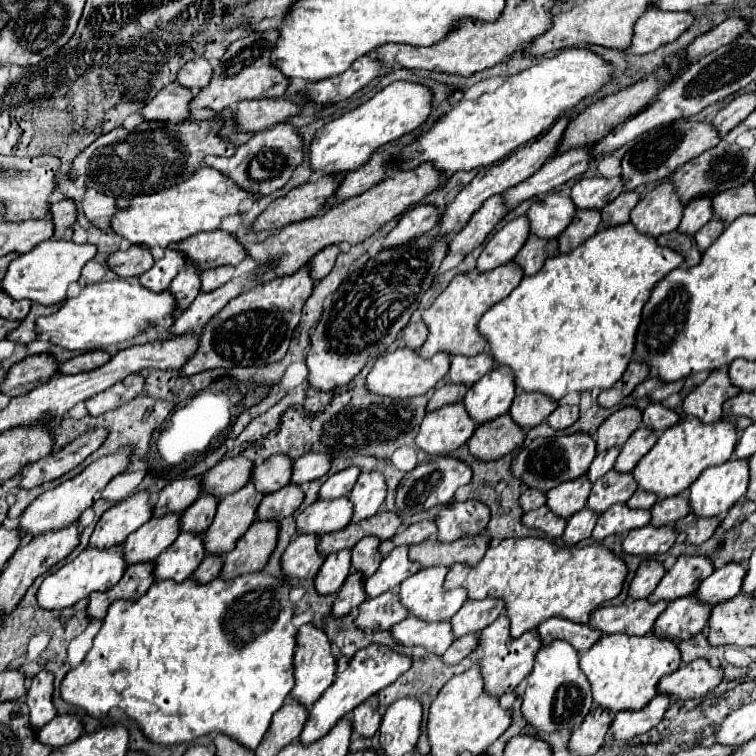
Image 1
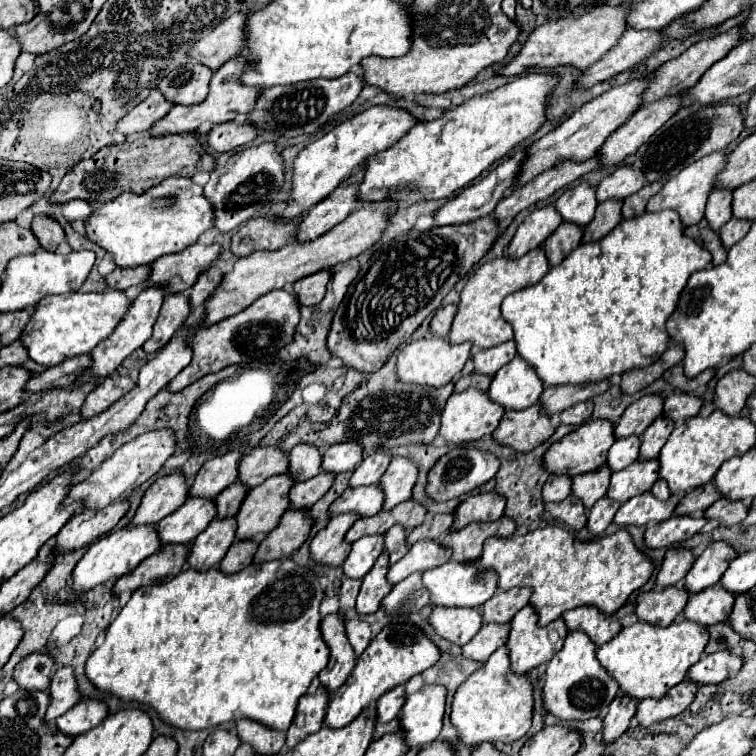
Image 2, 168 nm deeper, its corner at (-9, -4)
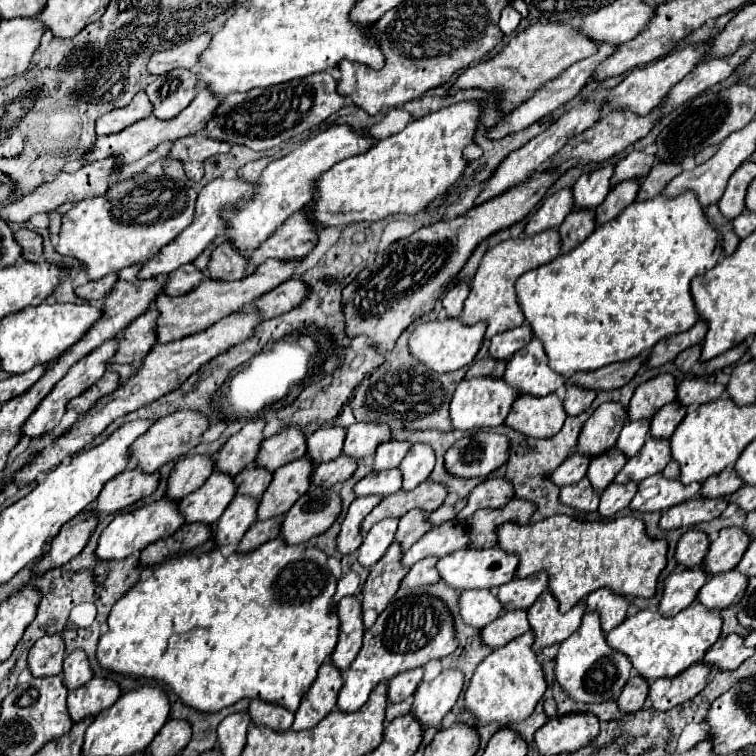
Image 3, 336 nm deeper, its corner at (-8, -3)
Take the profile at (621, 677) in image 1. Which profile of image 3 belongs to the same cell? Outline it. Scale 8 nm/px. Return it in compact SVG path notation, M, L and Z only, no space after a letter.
M698 601L680 611L674 617L662 617L658 611L638 611L636 615L624 619L616 629L606 635L606 641L612 649L626 655L638 675L646 681L654 679L672 679L678 677L692 663L700 661L702 655L716 643L720 637L722 619L718 611L704 609Z

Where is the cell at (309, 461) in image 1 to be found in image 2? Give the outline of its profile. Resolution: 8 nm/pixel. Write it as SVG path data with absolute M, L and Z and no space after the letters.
M333 444L323 456L323 470L341 474L355 470L363 460L363 448L359 444Z

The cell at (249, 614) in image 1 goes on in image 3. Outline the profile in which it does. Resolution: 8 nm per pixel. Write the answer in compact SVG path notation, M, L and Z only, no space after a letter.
M280 537L264 543L262 547L254 549L252 553L246 553L246 555L232 553L230 557L224 557L218 549L214 549L214 551L202 553L202 555L186 553L186 555L172 557L172 559L164 561L162 565L158 565L146 581L138 581L136 587L132 587L112 607L112 613L108 617L108 631L98 641L96 661L102 669L124 675L124 677L132 677L132 679L144 677L144 679L154 679L154 681L164 683L182 699L184 705L188 705L200 713L216 713L224 707L234 705L240 699L250 699L250 701L260 699L260 701L266 701L272 705L282 705L284 709L294 713L300 705L300 699L314 683L318 667L334 651L336 641L338 641L338 625L340 623L338 623L338 615L336 615L334 603L332 603L332 595L336 591L336 577L330 575L330 571L326 567L326 559L328 557L320 549L316 549L312 543L286 545L286 543L282 543Z

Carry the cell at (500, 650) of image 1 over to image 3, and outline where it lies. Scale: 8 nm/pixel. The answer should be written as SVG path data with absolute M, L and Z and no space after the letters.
M544 591L532 607L528 607L528 623L534 633L534 651L540 651L544 647L562 643L566 637L572 635L572 631L578 629L578 623L584 615L584 603L574 605L568 613L558 611L558 603L554 603L554 597Z

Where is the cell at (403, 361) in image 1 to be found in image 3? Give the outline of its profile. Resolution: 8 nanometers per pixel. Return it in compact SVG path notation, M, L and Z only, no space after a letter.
M442 319L442 321L430 321L430 323L420 323L412 331L408 339L408 347L414 359L418 359L428 371L434 373L452 373L458 371L466 365L470 365L480 349L480 343L484 339L486 323L476 323L476 325L462 325L460 319Z

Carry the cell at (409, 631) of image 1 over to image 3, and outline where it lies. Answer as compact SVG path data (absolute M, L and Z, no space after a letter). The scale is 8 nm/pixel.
M464 591L458 597L458 609L466 625L474 629L482 629L500 615L502 607L498 607L498 599L494 599L494 591Z

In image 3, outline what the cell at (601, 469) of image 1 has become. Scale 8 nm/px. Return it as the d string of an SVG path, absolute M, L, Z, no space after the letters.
M628 421L616 441L616 449L622 451L628 459L634 457L642 449L648 431L650 431L650 421Z

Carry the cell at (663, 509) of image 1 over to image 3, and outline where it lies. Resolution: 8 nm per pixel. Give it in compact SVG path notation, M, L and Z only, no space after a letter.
M726 467L718 475L704 481L704 485L700 489L700 497L704 497L704 499L728 497L740 487L742 487L742 483L738 483L738 475L734 475L734 467Z

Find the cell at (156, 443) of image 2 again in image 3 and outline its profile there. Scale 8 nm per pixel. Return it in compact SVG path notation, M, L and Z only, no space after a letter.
M176 411L174 415L168 415L166 419L158 419L130 447L130 459L134 459L132 465L136 465L138 469L142 469L144 473L154 473L162 465L188 455L198 445L198 437L206 429L208 429L208 419L204 415L200 415L200 413L196 413L196 411Z

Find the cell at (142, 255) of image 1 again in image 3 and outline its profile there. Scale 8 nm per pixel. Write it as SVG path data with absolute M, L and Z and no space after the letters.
M118 273L116 275L106 275L98 281L90 281L82 287L76 287L76 295L86 299L86 301L102 301L112 291L116 281L118 281Z

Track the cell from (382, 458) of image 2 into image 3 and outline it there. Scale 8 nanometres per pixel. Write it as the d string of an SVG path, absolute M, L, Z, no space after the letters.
M386 441L386 443L382 443L374 453L372 471L386 471L386 469L398 467L398 463L404 459L408 449L410 449L408 441Z

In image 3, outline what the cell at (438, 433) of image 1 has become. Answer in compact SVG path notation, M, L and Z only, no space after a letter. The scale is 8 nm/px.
M482 377L482 379L464 379L458 383L452 403L450 403L450 419L452 429L468 431L468 429L482 429L482 427L498 427L504 423L514 399L518 393L504 383L504 379Z

